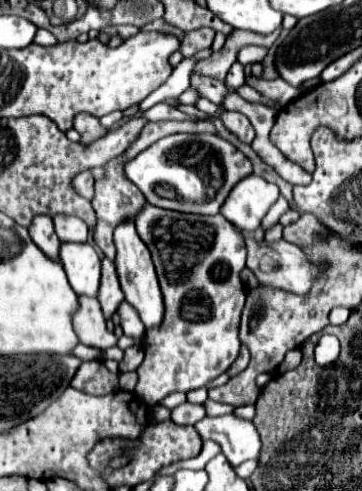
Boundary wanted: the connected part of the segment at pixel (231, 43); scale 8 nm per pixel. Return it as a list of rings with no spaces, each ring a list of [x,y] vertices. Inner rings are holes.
[[[280,28],[278,32],[272,32],[268,36],[260,36],[258,32],[244,32],[244,30],[232,30],[232,36],[226,36],[226,42],[222,46],[220,52],[214,52],[210,58],[200,60],[194,68],[194,72],[206,74],[206,76],[214,76],[216,79],[224,80],[230,66],[236,62],[238,52],[244,46],[264,46],[270,48],[274,44],[274,40],[280,36]]]

